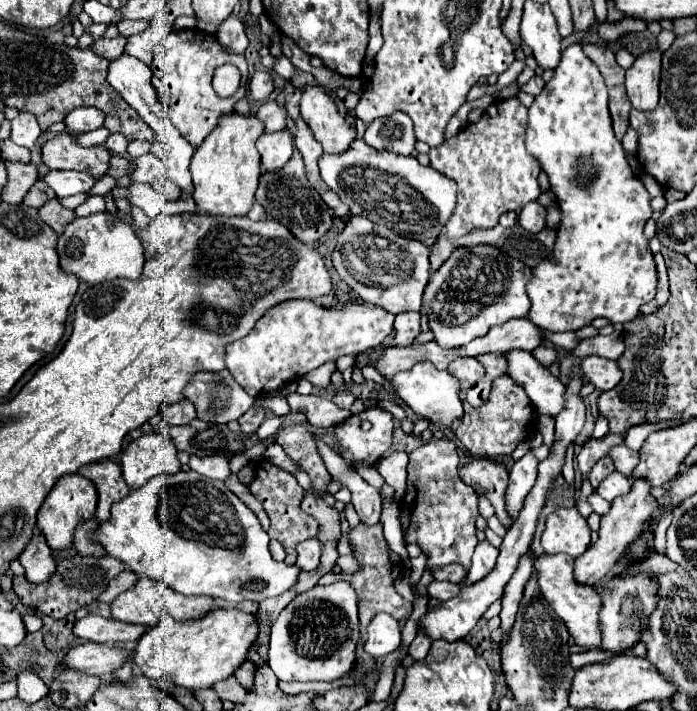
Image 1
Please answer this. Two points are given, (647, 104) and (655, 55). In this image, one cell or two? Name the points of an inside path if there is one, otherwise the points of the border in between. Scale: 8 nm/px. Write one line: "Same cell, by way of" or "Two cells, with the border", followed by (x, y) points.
Same cell, by way of (647, 83)

